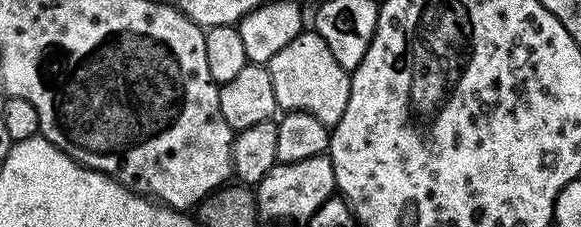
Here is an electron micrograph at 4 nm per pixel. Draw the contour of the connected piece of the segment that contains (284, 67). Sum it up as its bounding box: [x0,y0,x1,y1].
[267,31,350,127]

